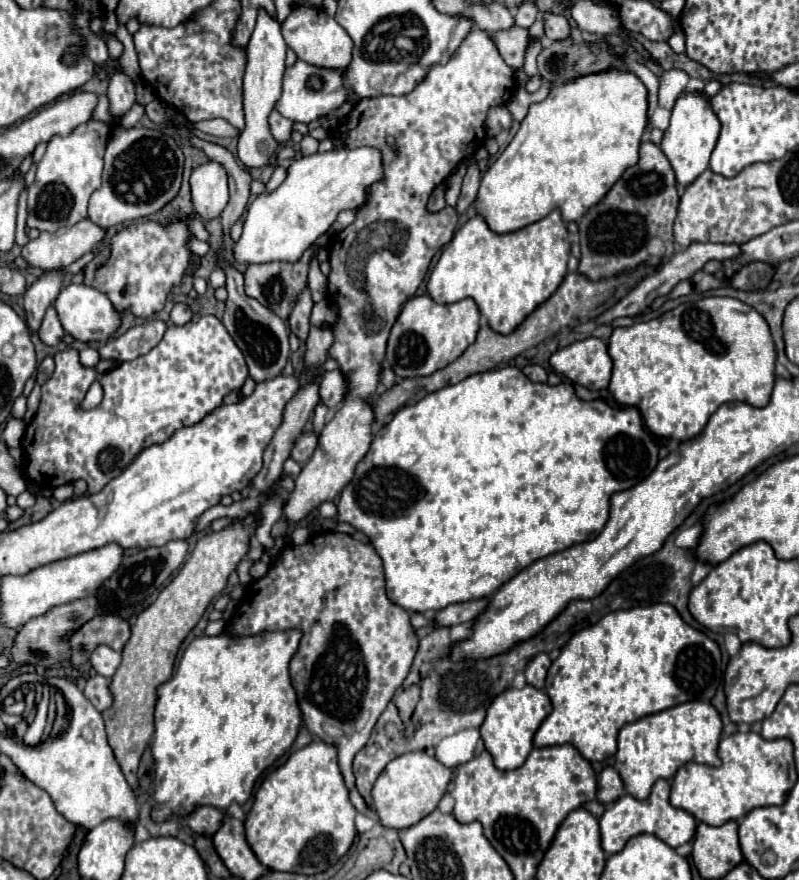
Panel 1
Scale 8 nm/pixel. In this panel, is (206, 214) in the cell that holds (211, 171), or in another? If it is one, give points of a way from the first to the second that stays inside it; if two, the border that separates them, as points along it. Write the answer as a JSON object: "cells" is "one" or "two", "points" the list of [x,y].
{"cells":"one","points":[[203,211]]}

